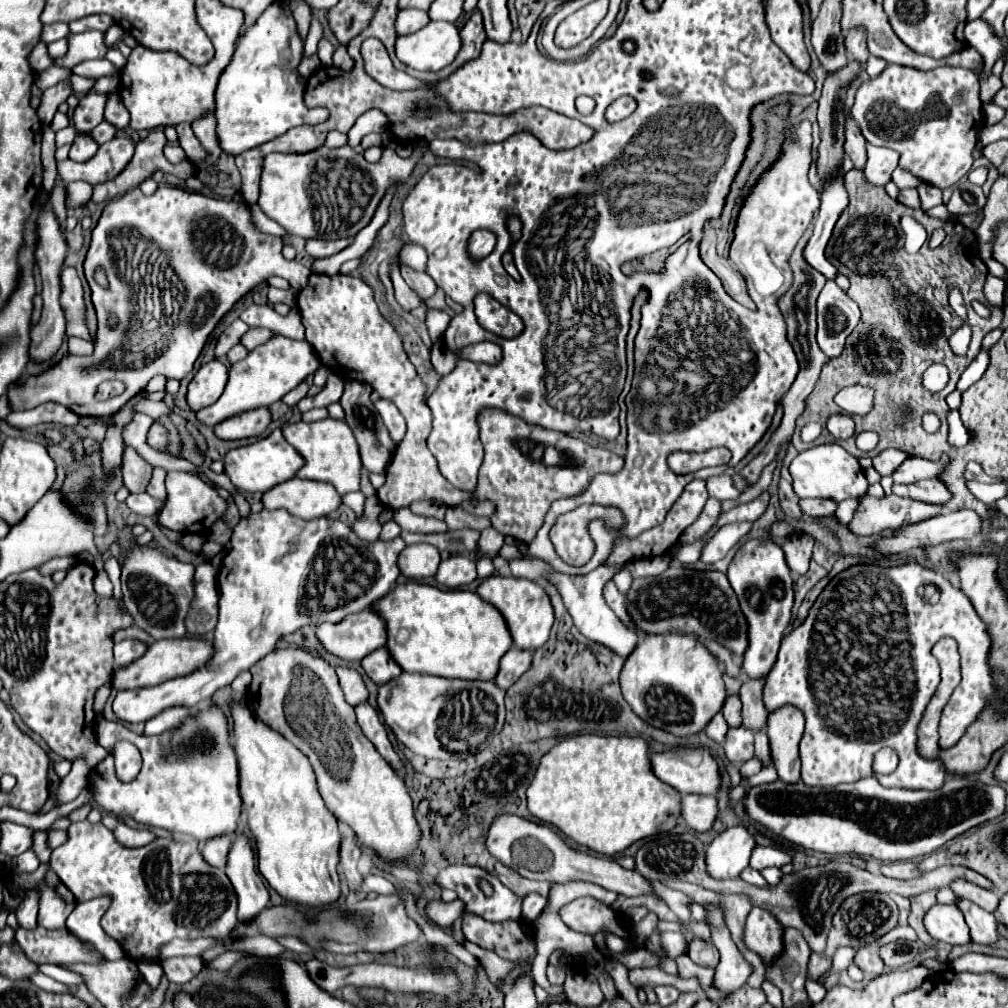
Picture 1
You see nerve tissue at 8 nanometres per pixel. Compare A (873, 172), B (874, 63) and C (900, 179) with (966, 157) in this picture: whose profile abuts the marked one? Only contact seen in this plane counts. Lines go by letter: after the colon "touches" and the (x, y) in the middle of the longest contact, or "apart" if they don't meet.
A: touches (887, 147)
B: touches (880, 72)
C: touches (911, 173)

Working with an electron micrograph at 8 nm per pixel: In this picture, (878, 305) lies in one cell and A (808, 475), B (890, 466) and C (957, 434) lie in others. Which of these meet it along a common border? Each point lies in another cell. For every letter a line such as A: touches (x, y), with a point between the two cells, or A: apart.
A: touches (847, 450)
B: touches (895, 448)
C: touches (947, 419)

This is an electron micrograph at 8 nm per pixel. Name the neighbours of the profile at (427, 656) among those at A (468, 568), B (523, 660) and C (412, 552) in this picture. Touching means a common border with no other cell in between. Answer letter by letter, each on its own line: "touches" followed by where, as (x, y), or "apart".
A: touches (449, 588)
B: touches (499, 661)
C: touches (412, 579)

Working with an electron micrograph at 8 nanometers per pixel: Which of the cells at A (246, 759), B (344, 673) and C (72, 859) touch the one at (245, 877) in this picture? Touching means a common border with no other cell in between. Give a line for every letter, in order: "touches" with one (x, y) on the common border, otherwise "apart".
A: touches (258, 872)
B: apart
C: touches (235, 894)

